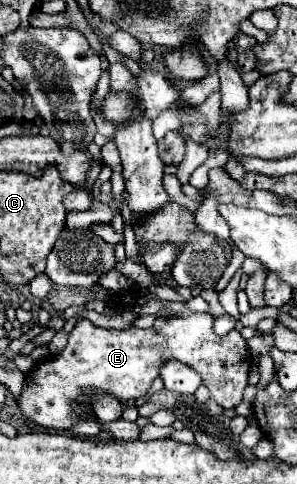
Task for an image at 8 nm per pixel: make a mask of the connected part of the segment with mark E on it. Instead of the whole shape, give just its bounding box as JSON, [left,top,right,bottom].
[18,309,252,429]

